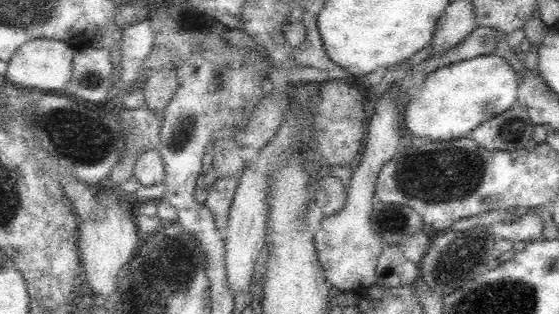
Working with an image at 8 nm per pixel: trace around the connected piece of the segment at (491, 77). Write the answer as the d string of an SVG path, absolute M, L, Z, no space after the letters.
M493 53L491 55L479 55L473 59L457 61L447 67L440 67L431 73L426 74L426 79L418 87L417 93L411 95L409 103L405 109L403 125L405 129L421 139L427 141L449 141L449 139L459 139L459 137L470 136L473 129L481 123L497 117L500 113L511 109L516 104L518 73L501 55Z

